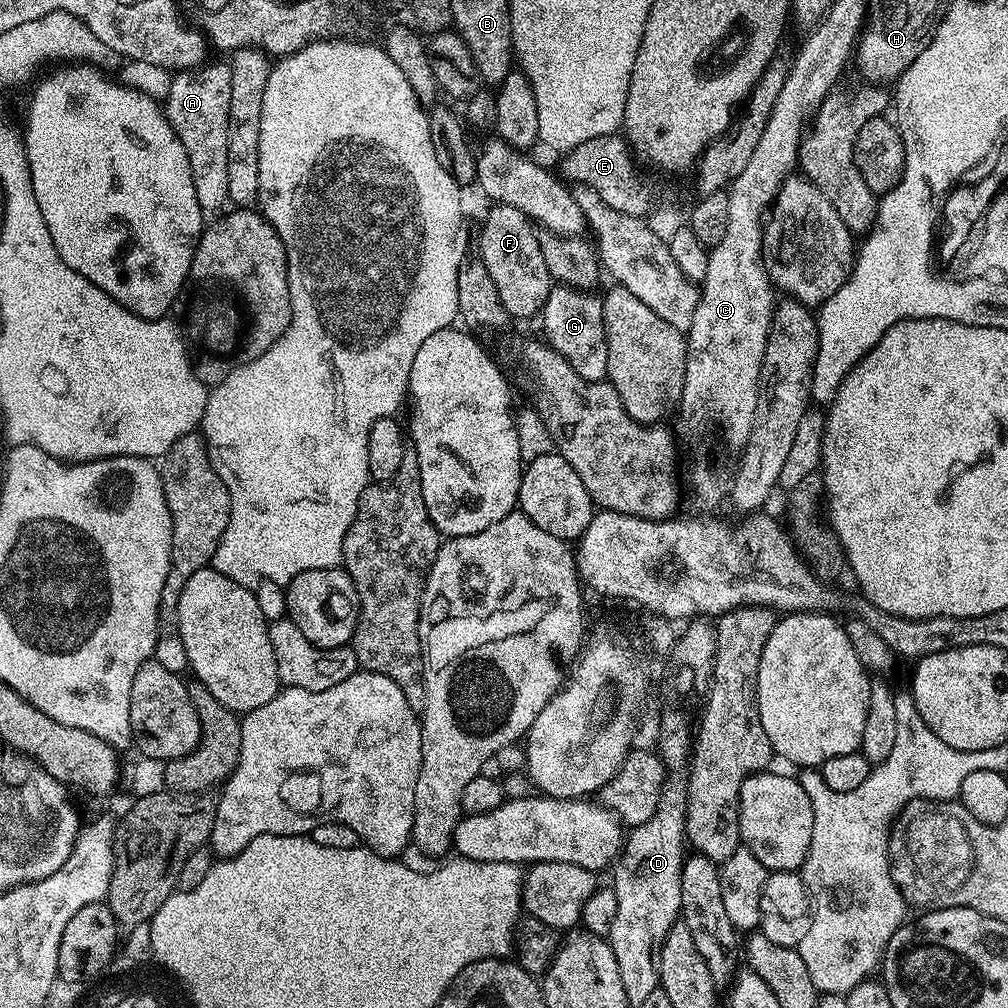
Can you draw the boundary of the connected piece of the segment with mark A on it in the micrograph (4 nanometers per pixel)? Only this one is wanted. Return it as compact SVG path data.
M209 66L201 67L199 70L180 70L173 75L172 85L170 86L170 94L168 99L163 101L162 107L165 116L172 129L178 134L178 138L182 142L182 146L186 146L186 154L190 158L190 170L192 171L192 177L194 178L194 194L198 194L198 202L205 213L212 214L212 212L219 213L220 207L223 204L229 203L228 199L228 183L226 182L226 174L228 173L228 159L226 158L226 142L228 141L228 110L227 107L222 106L222 72L219 72L216 68L208 68Z

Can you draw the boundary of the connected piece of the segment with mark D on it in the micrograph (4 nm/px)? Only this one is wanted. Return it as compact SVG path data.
M665 783L664 790L660 794L660 801L654 810L654 814L650 818L646 818L646 822L642 822L638 827L631 829L627 833L625 844L622 848L622 855L615 861L614 869L616 873L612 876L610 887L616 893L618 898L618 914L614 914L614 922L610 926L610 934L606 937L609 944L614 950L614 958L618 962L618 974L622 974L622 986L626 989L626 998L629 1005L639 1006L651 992L660 987L660 951L662 950L662 942L666 938L666 934L677 923L678 917L681 915L680 903L682 902L682 866L686 859L686 833L684 830L684 820L688 817L688 789L683 783L672 784Z

